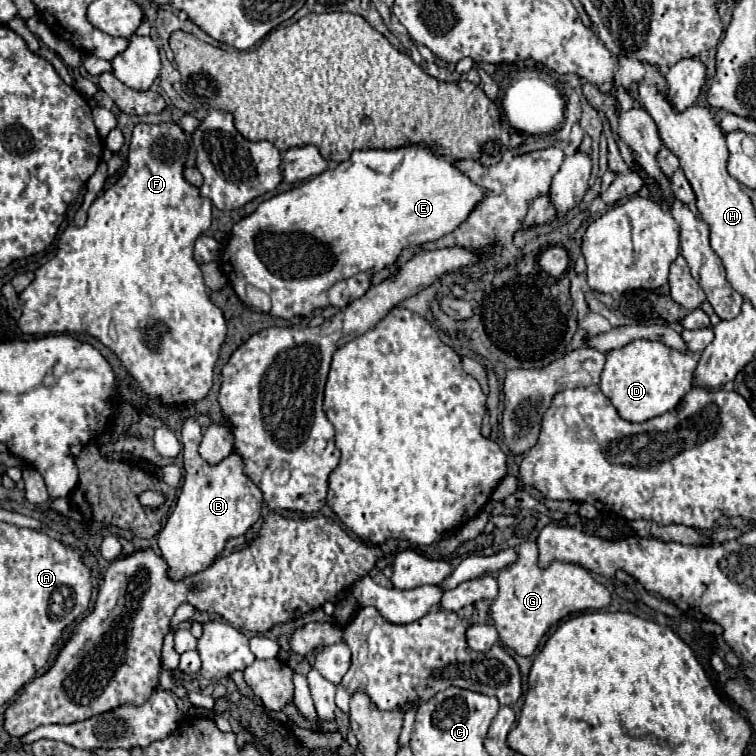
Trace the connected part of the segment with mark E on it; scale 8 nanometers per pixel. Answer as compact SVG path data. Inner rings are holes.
M412 144L398 150L356 150L348 162L264 200L250 216L236 222L222 254L222 268L242 302L246 302L246 284L266 292L272 298L270 316L308 316L320 306L346 308L370 288L374 274L368 270L374 268L378 272L394 264L404 246L414 248L450 234L482 198L484 190L480 186L456 170L452 162L432 154L426 144Z

